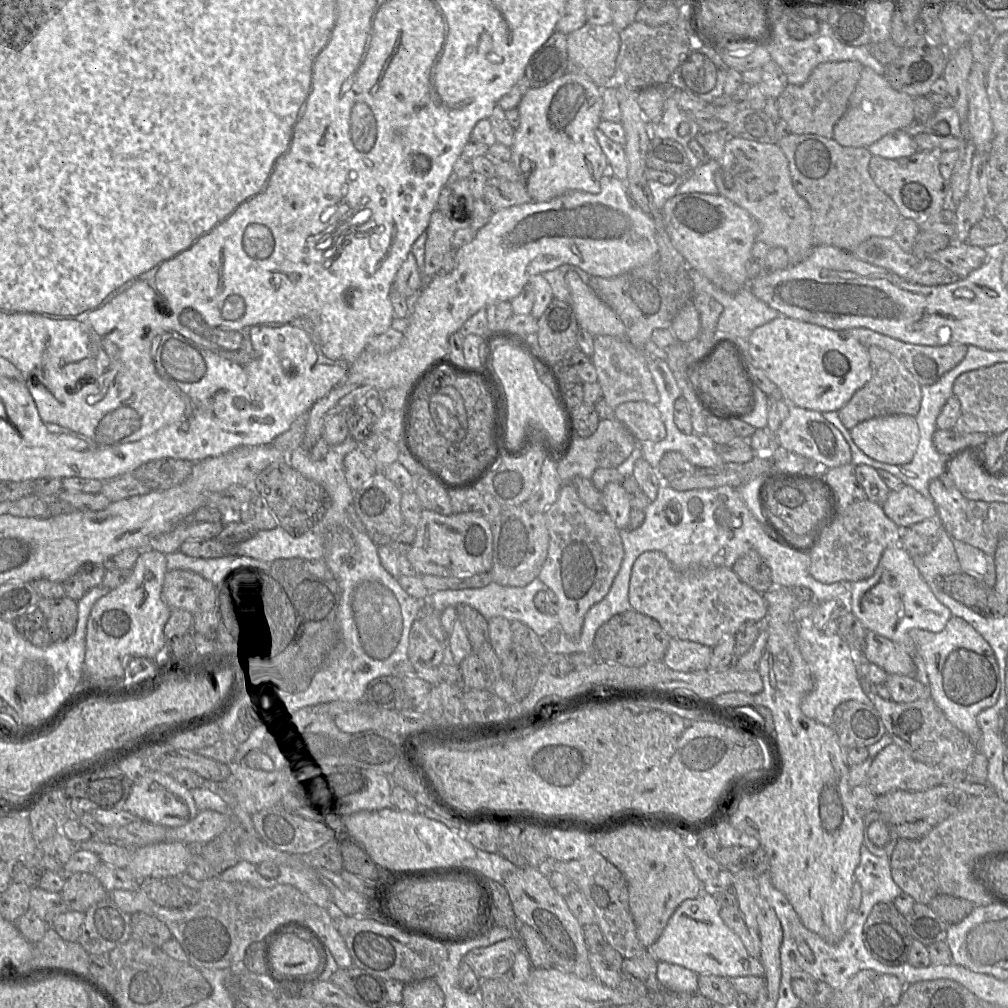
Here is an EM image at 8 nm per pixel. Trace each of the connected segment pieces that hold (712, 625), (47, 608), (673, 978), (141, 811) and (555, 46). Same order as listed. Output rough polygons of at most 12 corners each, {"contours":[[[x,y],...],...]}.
{"contours":[[[635,560],[628,597],[671,638],[711,648],[761,623],[731,568]],[[41,597],[38,608],[52,638],[76,630],[78,601]],[[658,961],[656,975],[663,989],[698,993],[698,974]],[[150,770],[124,810],[166,828],[199,813],[190,790]],[[554,31],[531,56],[531,88],[569,70],[567,35]]]}

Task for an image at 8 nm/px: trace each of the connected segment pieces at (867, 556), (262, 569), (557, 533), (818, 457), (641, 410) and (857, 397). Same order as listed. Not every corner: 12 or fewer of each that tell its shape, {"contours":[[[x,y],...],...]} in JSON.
{"contours":[[[869,499],[839,510],[809,572],[865,580],[902,529]],[[166,555],[167,569],[201,575],[217,589],[236,575],[266,573],[268,564],[237,556]],[[569,483],[544,515],[538,578],[577,642],[624,557],[611,516]],[[790,406],[780,447],[822,468],[851,463],[821,413]],[[629,401],[614,416],[638,442],[659,442],[666,427],[656,405]],[[868,346],[871,377],[837,415],[915,417],[921,385],[888,351]]]}

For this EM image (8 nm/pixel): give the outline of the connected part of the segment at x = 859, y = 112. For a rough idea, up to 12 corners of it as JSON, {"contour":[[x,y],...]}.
{"contour":[[864,66],[833,139],[869,147],[914,121],[913,97]]}

